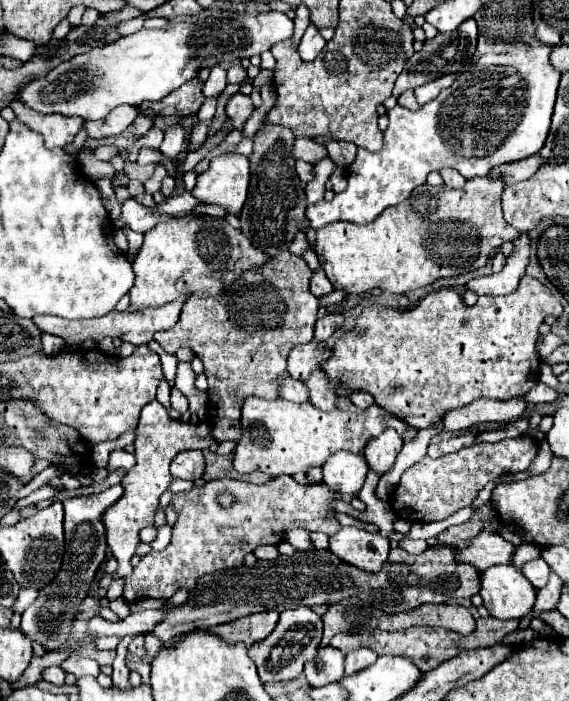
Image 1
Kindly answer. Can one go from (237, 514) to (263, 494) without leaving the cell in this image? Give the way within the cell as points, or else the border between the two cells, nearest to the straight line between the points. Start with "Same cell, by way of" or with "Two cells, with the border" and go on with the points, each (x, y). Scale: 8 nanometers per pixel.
Same cell, by way of (252, 506)

